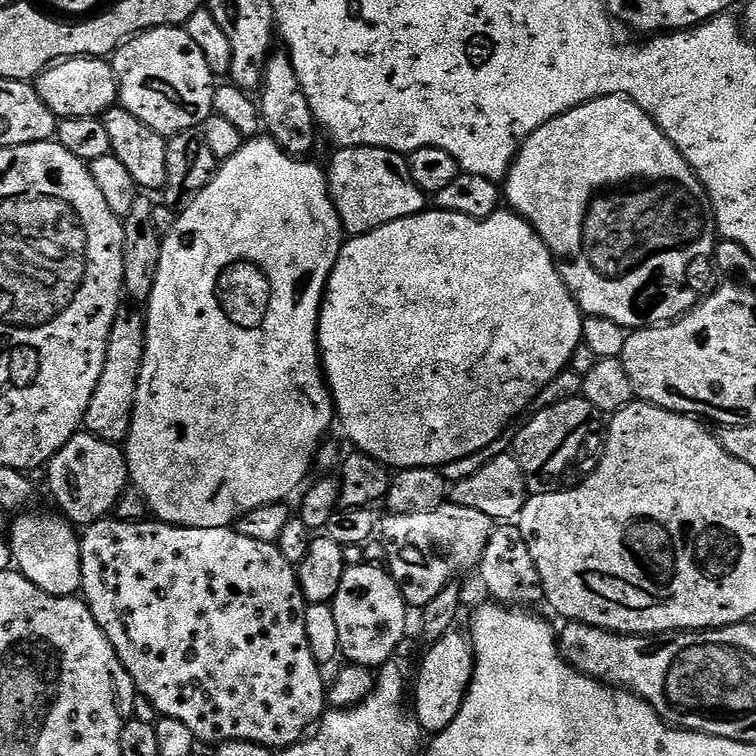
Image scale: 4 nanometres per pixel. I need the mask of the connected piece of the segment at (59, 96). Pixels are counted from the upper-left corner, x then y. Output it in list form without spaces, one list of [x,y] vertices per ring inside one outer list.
[[[69,56],[45,68],[35,77],[34,87],[42,102],[46,102],[58,118],[103,117],[117,103],[120,94],[116,71],[107,59],[98,56]]]

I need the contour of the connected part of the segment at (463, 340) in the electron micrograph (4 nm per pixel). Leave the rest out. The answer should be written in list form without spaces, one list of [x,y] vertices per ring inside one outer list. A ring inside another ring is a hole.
[[[425,210],[416,216],[407,216],[401,220],[395,220],[386,226],[376,228],[372,232],[367,232],[361,236],[345,239],[336,259],[336,264],[332,267],[331,274],[328,275],[328,285],[324,287],[324,301],[320,304],[320,325],[316,331],[316,338],[320,341],[320,362],[328,382],[328,391],[332,393],[332,402],[335,415],[338,417],[338,424],[344,427],[345,434],[356,443],[353,445],[359,451],[367,453],[368,456],[373,456],[375,460],[380,460],[383,464],[387,464],[389,469],[392,470],[403,470],[405,468],[435,468],[440,470],[444,464],[452,463],[455,460],[464,460],[468,457],[475,457],[477,455],[476,452],[490,447],[503,434],[508,420],[514,419],[528,403],[533,403],[543,388],[571,365],[572,351],[584,339],[584,335],[582,334],[583,325],[584,316],[581,313],[580,307],[577,306],[575,298],[568,292],[568,288],[560,276],[560,271],[557,270],[556,260],[552,257],[551,250],[542,242],[540,235],[516,212],[497,210],[486,218],[475,220],[474,218],[466,218],[466,214]]]

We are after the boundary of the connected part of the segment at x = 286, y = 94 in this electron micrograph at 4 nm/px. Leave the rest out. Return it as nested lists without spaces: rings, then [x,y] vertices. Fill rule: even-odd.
[[[276,50],[269,56],[264,67],[264,82],[258,95],[260,95],[258,107],[267,135],[272,137],[284,151],[291,152],[297,158],[308,154],[312,143],[316,140],[318,125],[306,102],[306,94],[298,82],[298,74],[287,51]]]

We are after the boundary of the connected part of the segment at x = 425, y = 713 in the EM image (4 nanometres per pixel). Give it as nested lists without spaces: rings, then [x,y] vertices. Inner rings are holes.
[[[459,631],[445,632],[441,640],[435,641],[420,664],[420,673],[416,676],[416,716],[414,720],[428,734],[445,732],[454,722],[456,715],[468,695],[468,685],[472,682],[472,670],[476,660],[472,657],[472,646],[467,635],[459,636]]]

